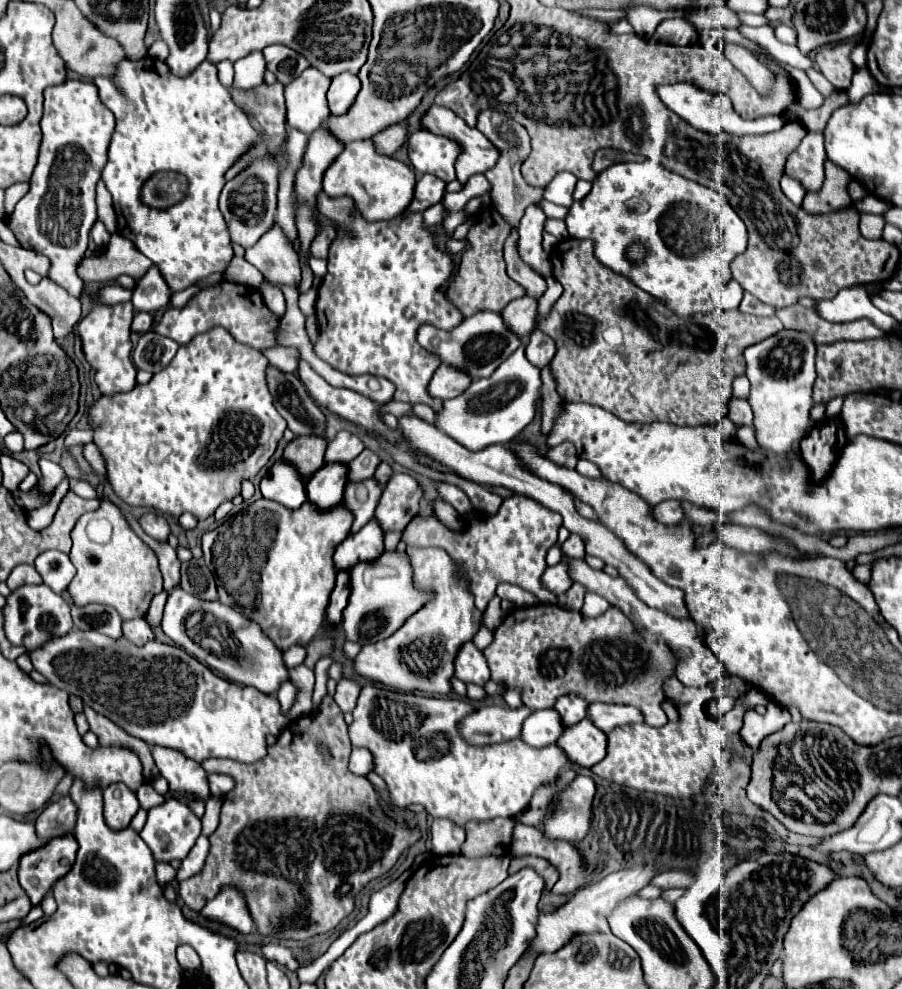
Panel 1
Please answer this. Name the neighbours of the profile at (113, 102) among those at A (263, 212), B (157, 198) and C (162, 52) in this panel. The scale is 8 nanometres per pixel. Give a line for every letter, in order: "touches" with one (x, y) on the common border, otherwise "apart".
A: touches (222, 215)
B: touches (173, 204)
C: touches (155, 58)

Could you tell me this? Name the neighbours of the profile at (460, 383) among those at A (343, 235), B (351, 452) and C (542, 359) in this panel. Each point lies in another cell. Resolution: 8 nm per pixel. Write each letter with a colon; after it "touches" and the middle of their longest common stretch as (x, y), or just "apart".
A: touches (429, 384)
B: apart
C: apart

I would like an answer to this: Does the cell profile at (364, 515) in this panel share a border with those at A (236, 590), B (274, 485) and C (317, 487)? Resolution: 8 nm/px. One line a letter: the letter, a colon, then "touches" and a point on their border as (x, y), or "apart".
A: touches (350, 512)
B: apart
C: touches (343, 491)

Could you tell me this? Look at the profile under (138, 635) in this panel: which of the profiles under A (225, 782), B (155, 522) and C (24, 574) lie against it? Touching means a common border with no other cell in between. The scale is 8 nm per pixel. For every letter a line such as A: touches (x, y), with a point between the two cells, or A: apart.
A: apart
B: apart
C: apart

